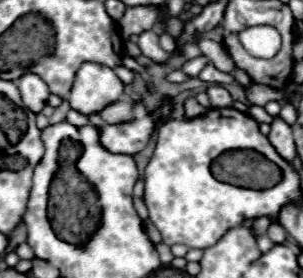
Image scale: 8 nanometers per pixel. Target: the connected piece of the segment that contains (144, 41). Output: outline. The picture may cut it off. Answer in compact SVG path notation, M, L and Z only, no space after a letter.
M153 31L141 33L137 45L139 45L139 49L141 49L141 53L143 53L145 57L149 57L151 61L155 61L155 63L159 63L159 65L165 65L165 63L171 59L171 55L165 53L165 51L159 47L159 37L157 37Z

